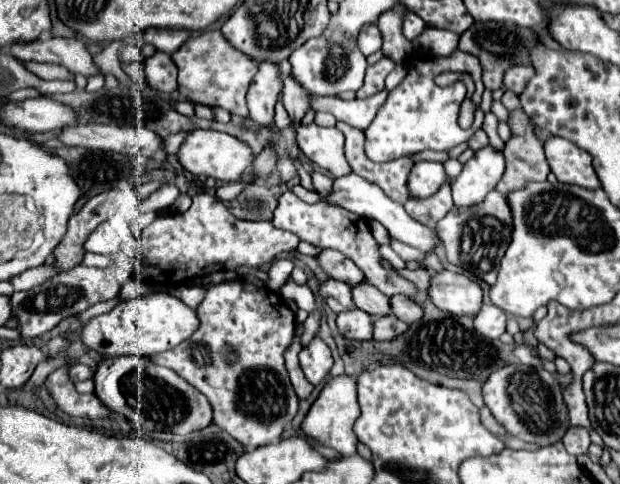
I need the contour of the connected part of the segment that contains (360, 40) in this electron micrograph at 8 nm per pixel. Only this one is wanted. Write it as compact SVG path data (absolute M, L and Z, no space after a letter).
M365 24L361 30L359 30L359 36L357 36L357 44L359 44L359 50L369 56L373 52L377 52L383 44L383 36L377 28L377 24Z

